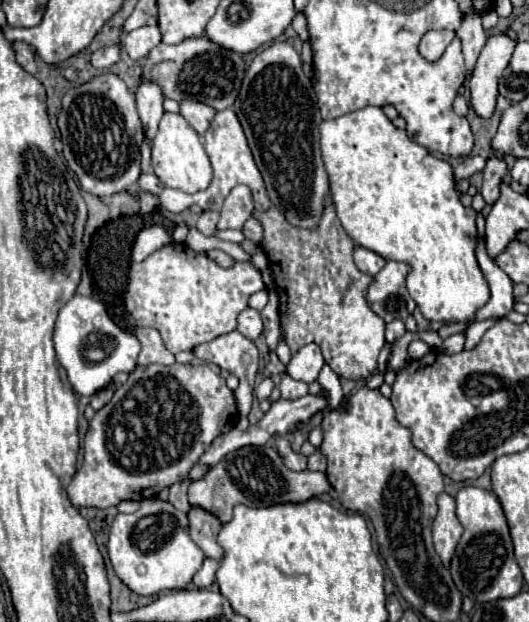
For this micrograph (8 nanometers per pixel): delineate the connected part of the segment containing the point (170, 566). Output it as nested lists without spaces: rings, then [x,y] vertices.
[[[143,500],[137,512],[117,514],[109,532],[107,552],[121,582],[141,596],[187,588],[205,560],[203,550],[189,538],[187,526],[187,516],[163,500]]]

